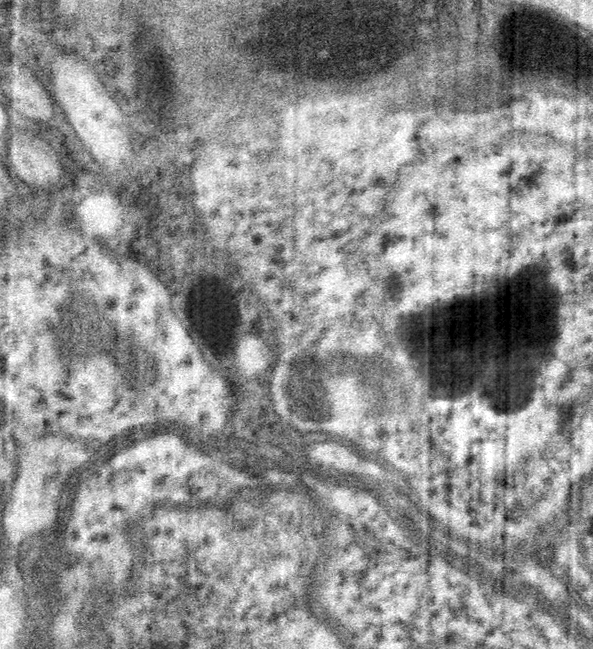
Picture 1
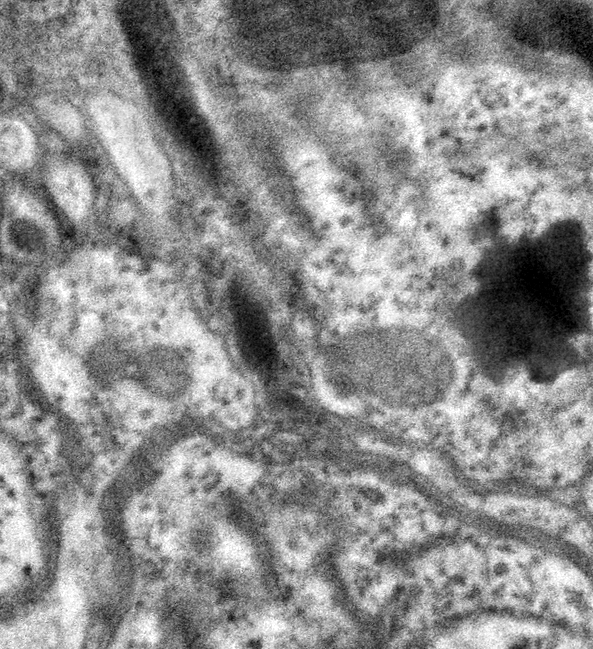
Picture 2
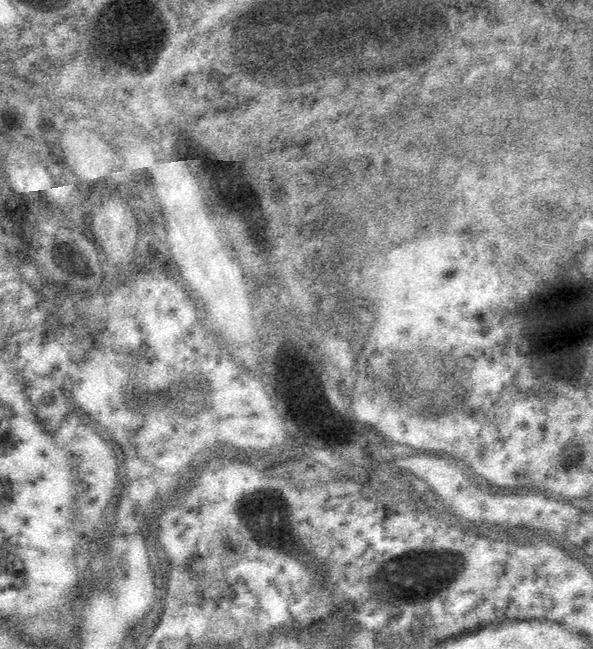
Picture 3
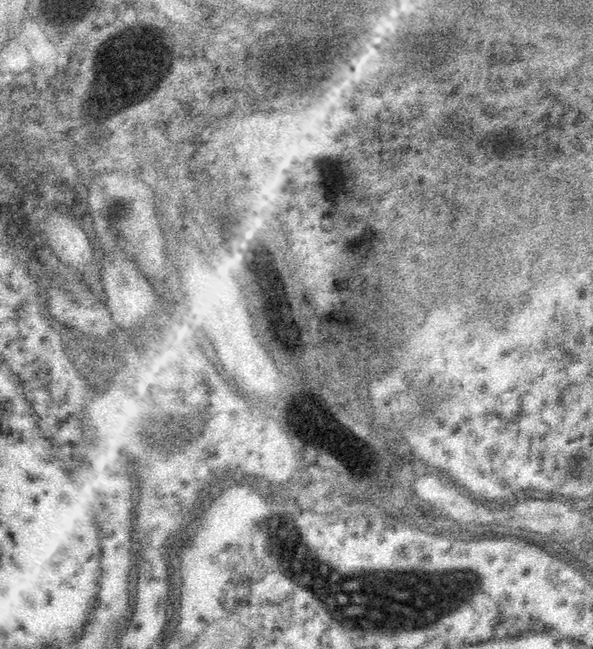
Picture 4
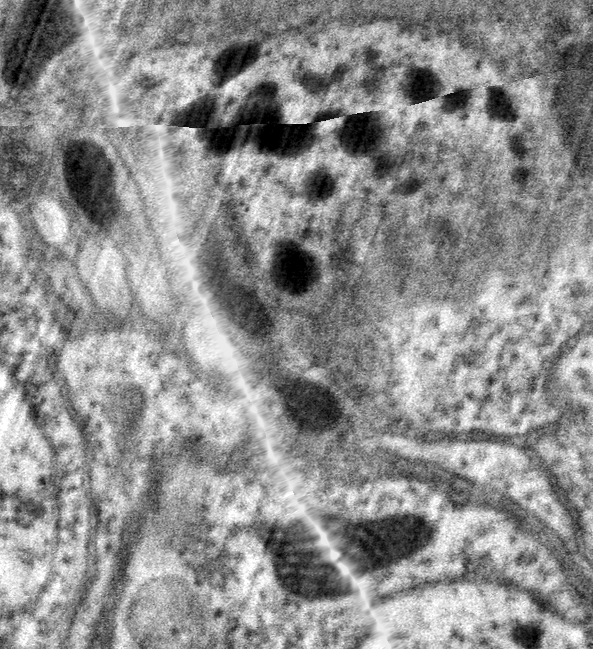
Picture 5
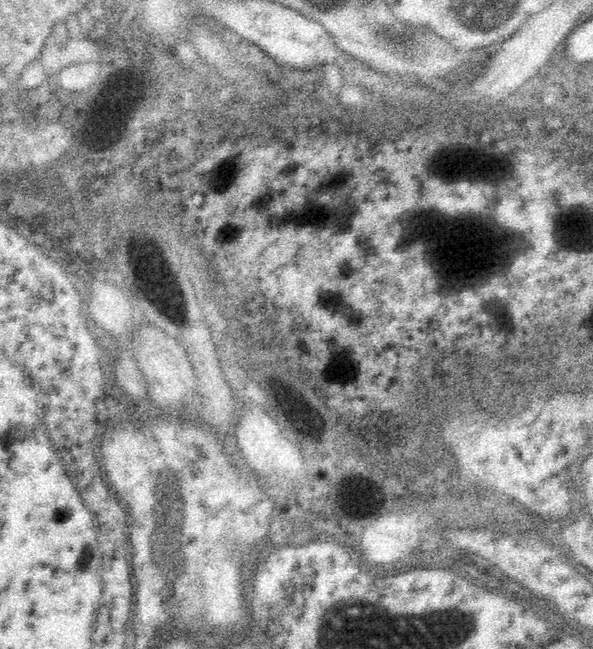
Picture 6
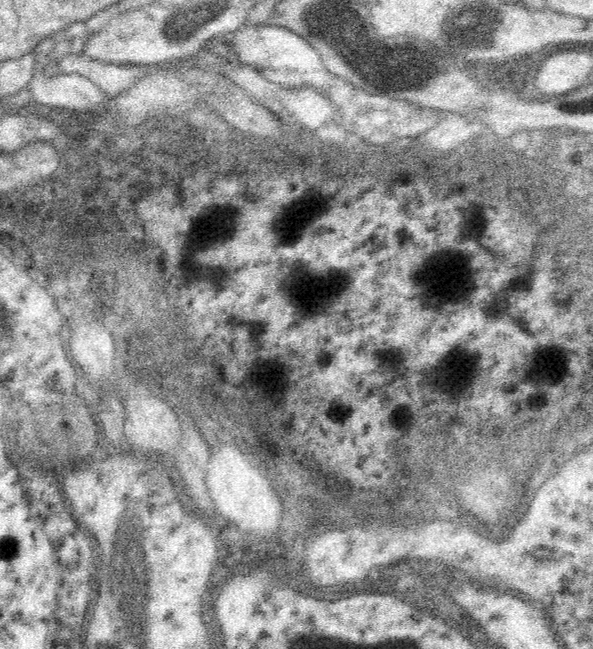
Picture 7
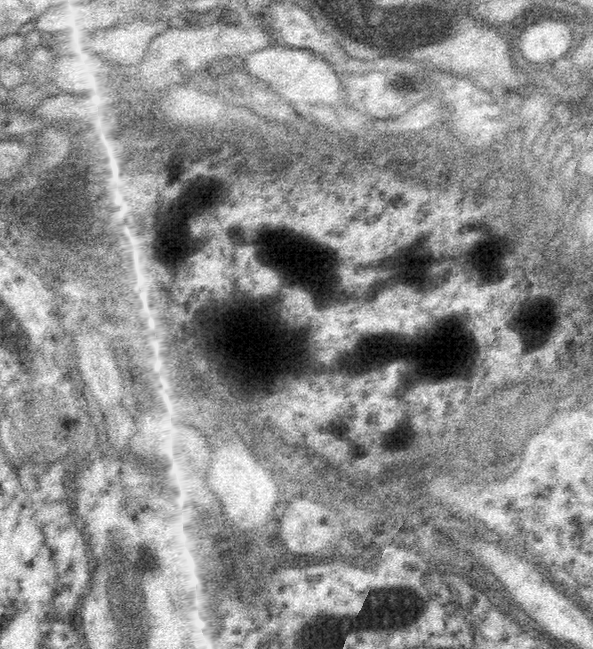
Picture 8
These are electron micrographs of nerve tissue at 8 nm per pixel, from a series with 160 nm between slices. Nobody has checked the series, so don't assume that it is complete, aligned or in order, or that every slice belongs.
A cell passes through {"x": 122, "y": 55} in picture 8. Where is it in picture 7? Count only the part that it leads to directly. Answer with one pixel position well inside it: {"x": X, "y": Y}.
{"x": 111, "y": 80}

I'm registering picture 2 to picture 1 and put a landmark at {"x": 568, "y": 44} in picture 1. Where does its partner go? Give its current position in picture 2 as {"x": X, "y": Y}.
{"x": 582, "y": 9}

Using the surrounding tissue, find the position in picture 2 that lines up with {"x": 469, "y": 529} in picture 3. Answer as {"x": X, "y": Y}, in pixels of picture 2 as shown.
{"x": 441, "y": 518}

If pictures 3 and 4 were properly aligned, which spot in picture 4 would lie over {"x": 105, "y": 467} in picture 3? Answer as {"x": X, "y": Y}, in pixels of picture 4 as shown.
{"x": 112, "y": 479}

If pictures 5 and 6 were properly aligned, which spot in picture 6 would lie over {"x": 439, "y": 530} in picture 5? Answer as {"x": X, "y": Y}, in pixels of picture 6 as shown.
{"x": 485, "y": 617}

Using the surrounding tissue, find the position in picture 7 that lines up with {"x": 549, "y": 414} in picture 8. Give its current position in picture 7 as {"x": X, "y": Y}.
{"x": 545, "y": 476}

